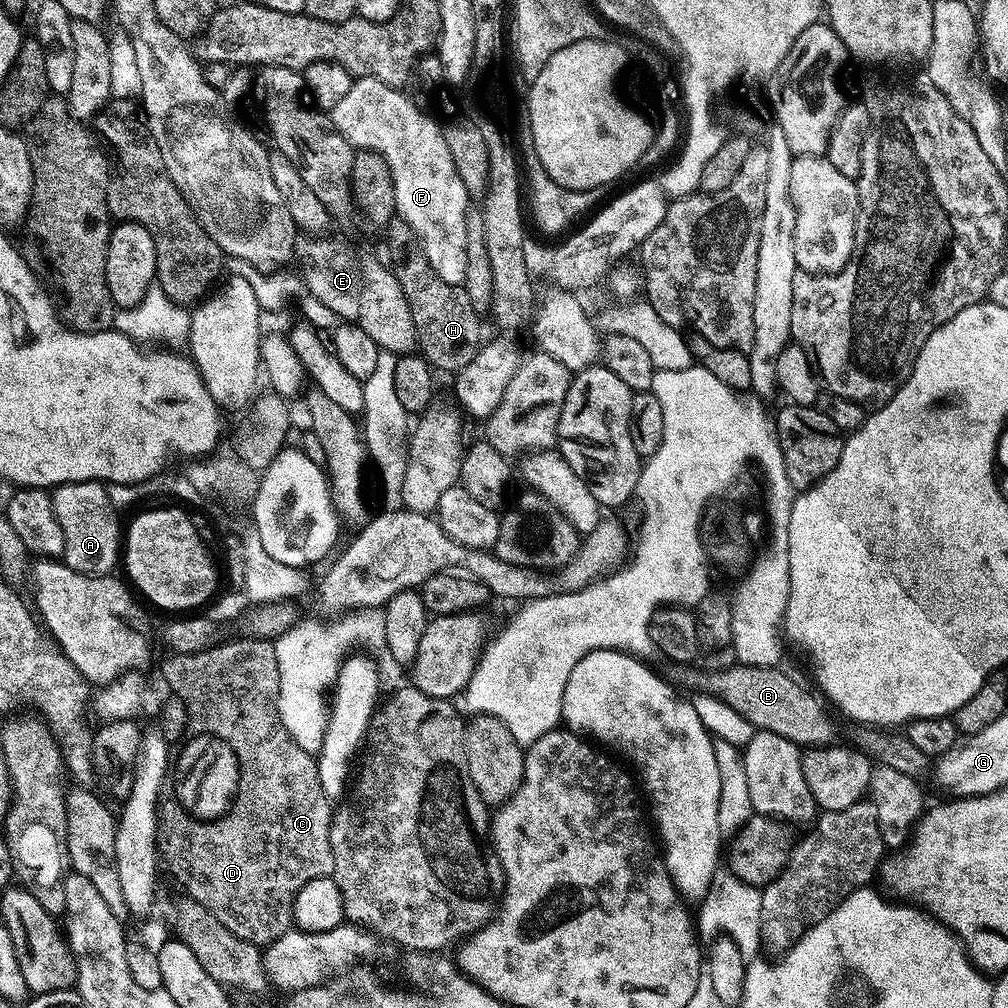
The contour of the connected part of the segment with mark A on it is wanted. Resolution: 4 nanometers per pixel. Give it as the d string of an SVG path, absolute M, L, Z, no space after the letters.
M87 480L86 482L60 482L51 489L54 514L58 518L58 526L62 526L62 538L64 539L63 563L75 572L84 572L87 576L103 576L111 573L112 568L117 567L122 556L122 520L118 517L118 510L111 504L107 497L105 485L99 480Z

